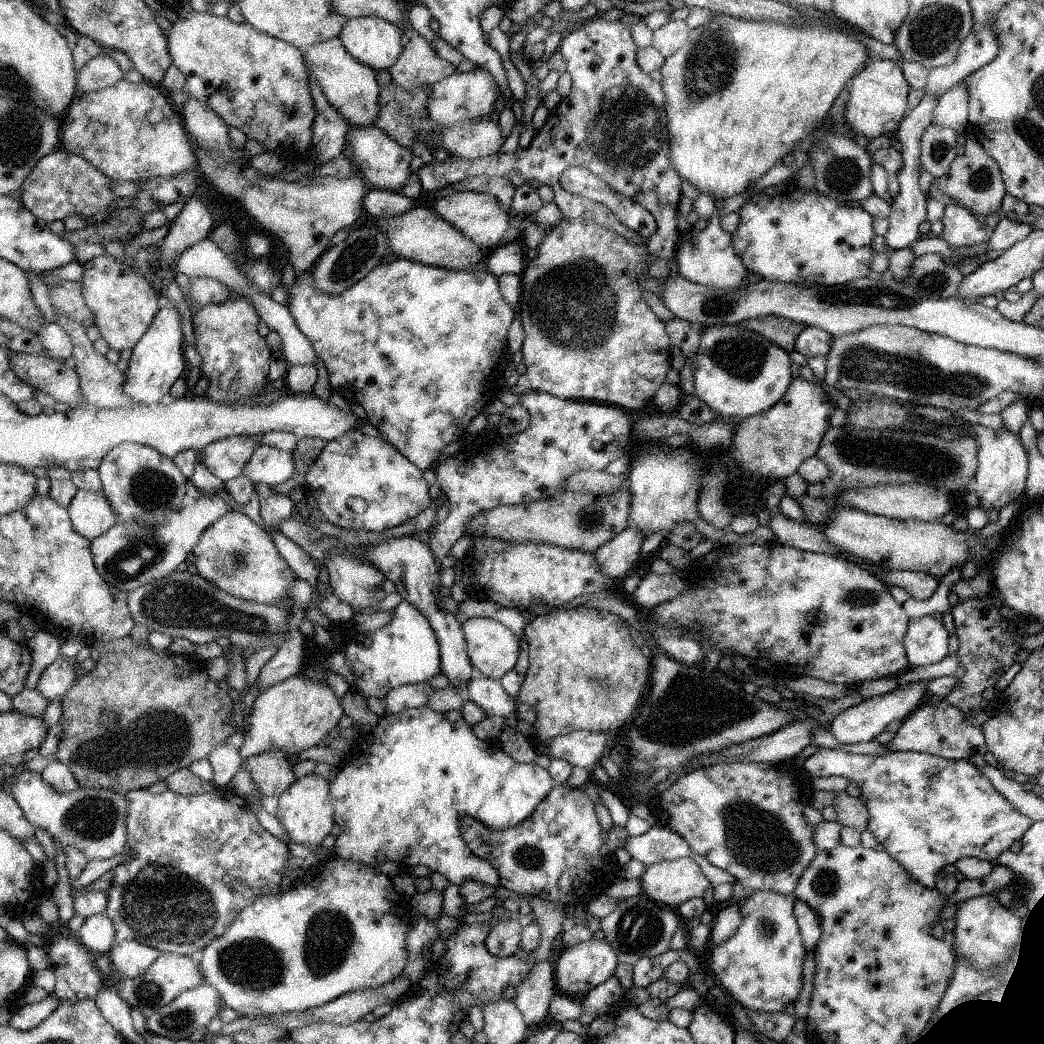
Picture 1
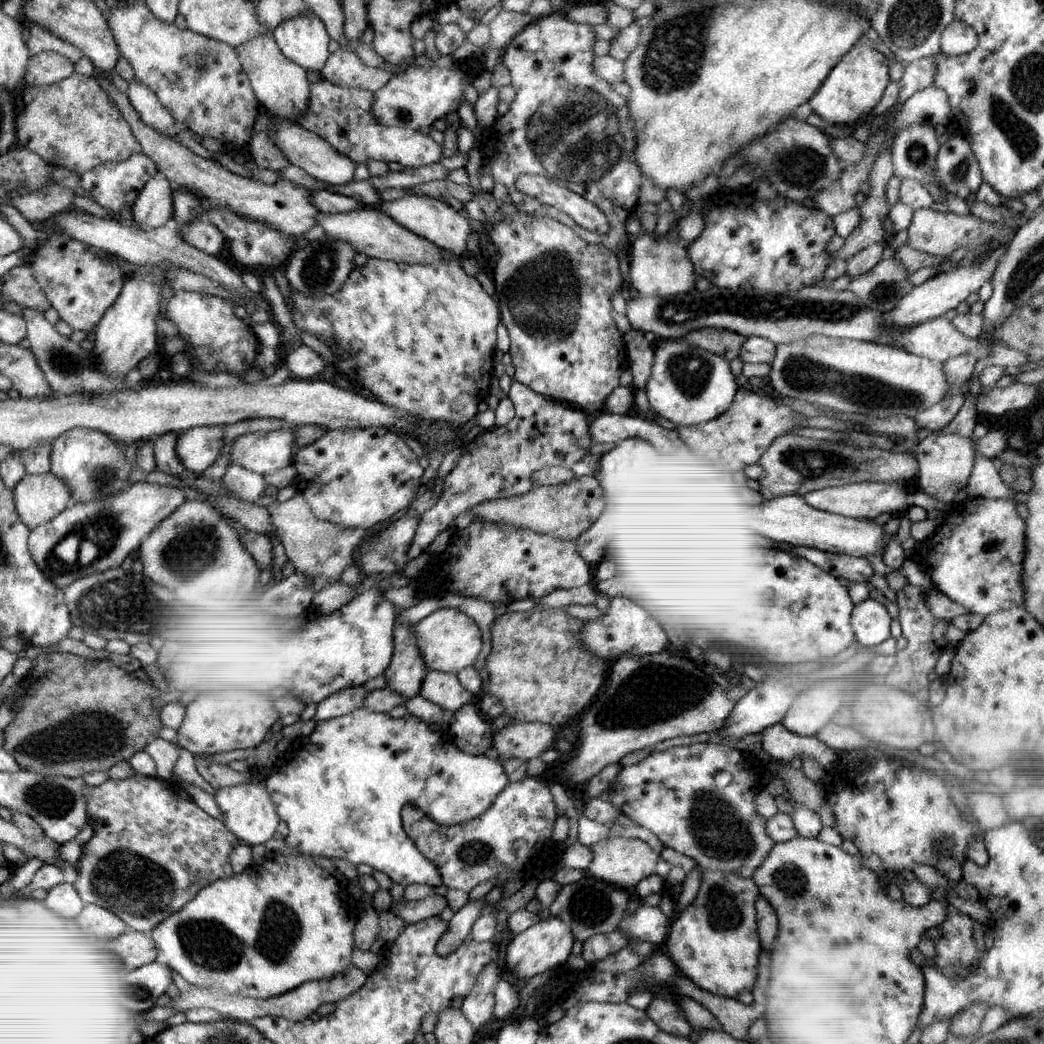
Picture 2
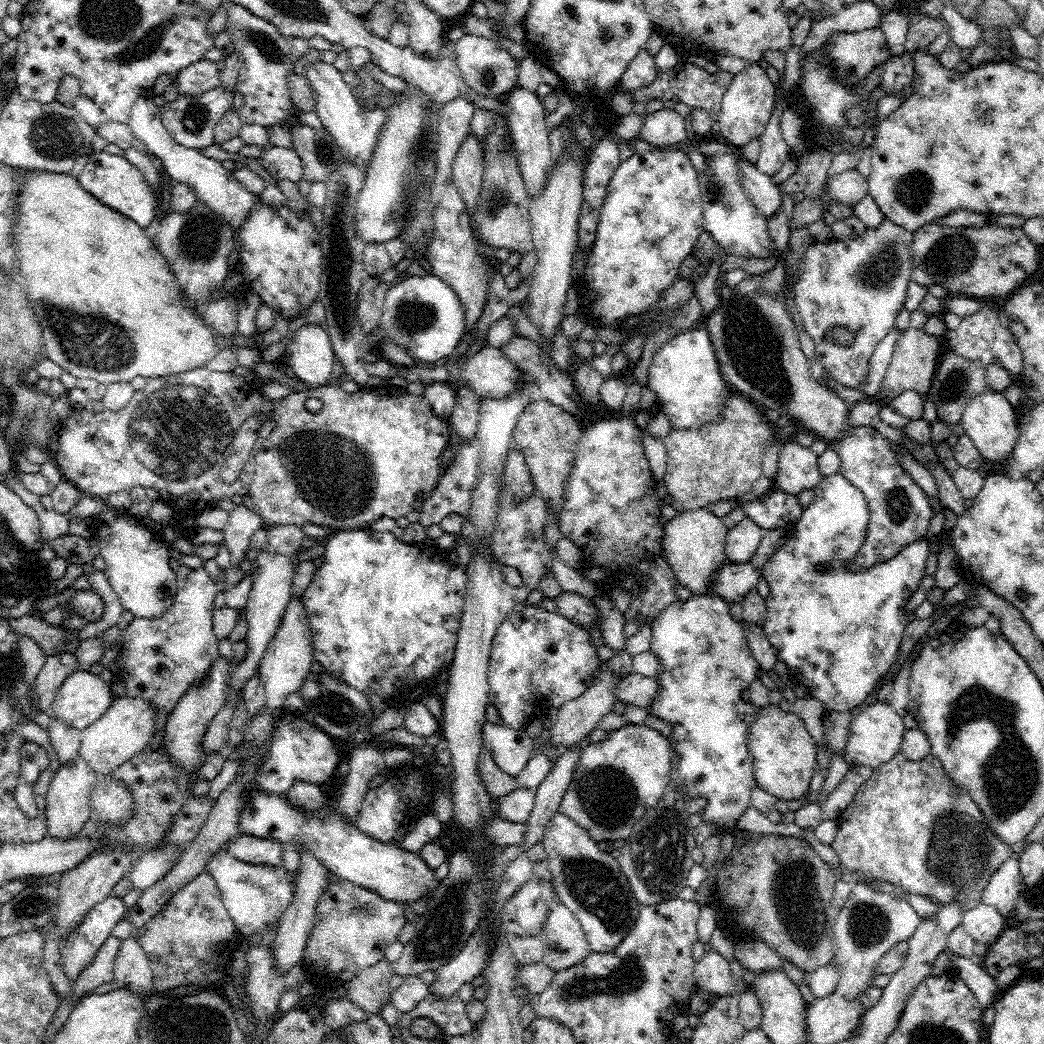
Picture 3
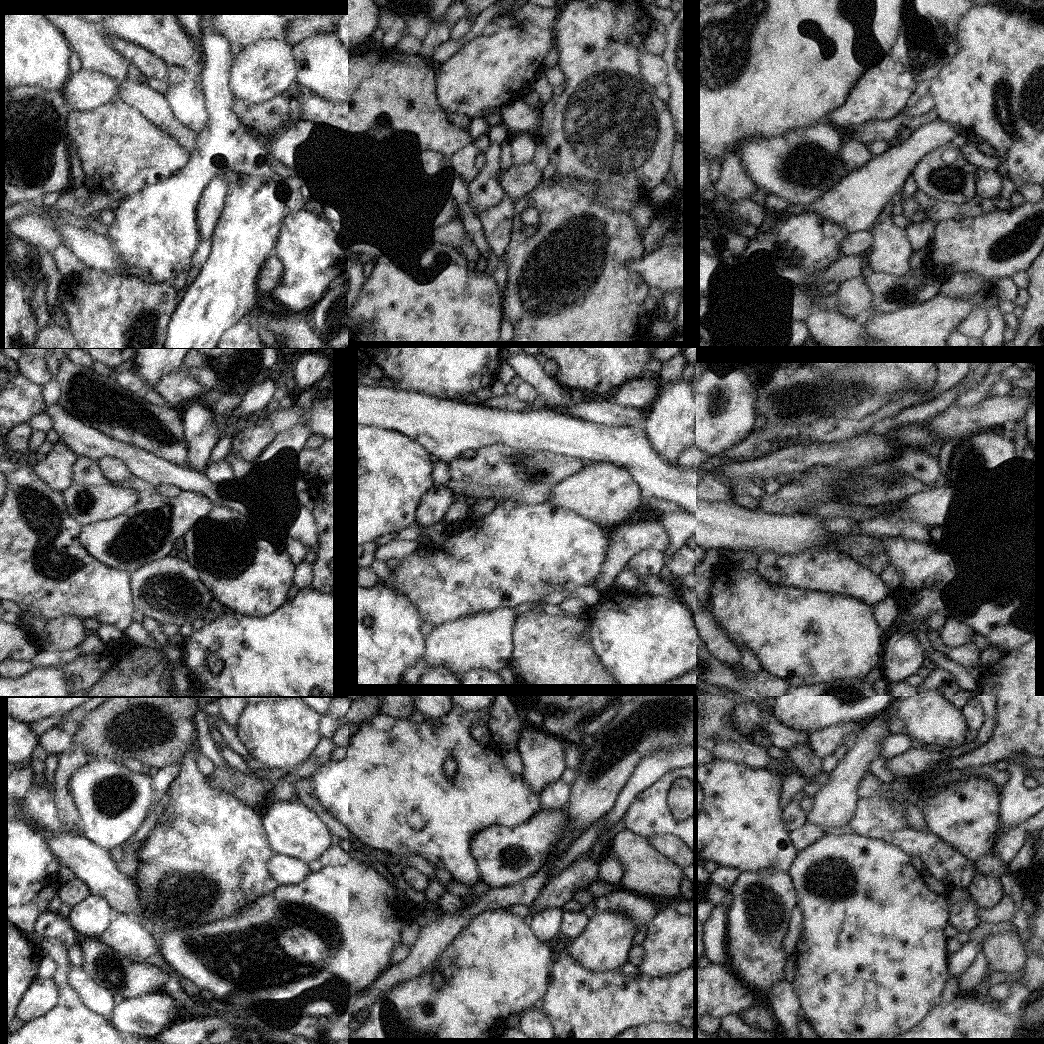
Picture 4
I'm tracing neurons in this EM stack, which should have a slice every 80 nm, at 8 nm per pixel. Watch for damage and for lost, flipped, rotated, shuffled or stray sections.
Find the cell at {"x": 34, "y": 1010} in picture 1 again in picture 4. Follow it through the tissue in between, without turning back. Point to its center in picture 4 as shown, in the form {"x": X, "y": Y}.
{"x": 43, "y": 996}

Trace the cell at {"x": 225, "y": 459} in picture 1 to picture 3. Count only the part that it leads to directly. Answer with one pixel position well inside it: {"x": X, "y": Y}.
{"x": 517, "y": 805}

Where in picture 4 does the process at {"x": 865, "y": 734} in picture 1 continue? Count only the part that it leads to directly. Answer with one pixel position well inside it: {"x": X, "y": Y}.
{"x": 823, "y": 741}

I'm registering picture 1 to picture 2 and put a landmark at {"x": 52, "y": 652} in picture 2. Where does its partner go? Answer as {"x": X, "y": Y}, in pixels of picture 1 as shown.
{"x": 120, "y": 651}

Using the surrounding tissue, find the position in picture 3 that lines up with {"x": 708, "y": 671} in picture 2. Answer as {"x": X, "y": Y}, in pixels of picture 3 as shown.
{"x": 720, "y": 287}

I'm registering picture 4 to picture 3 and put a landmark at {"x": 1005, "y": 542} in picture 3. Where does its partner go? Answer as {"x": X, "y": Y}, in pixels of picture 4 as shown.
{"x": 488, "y": 968}

